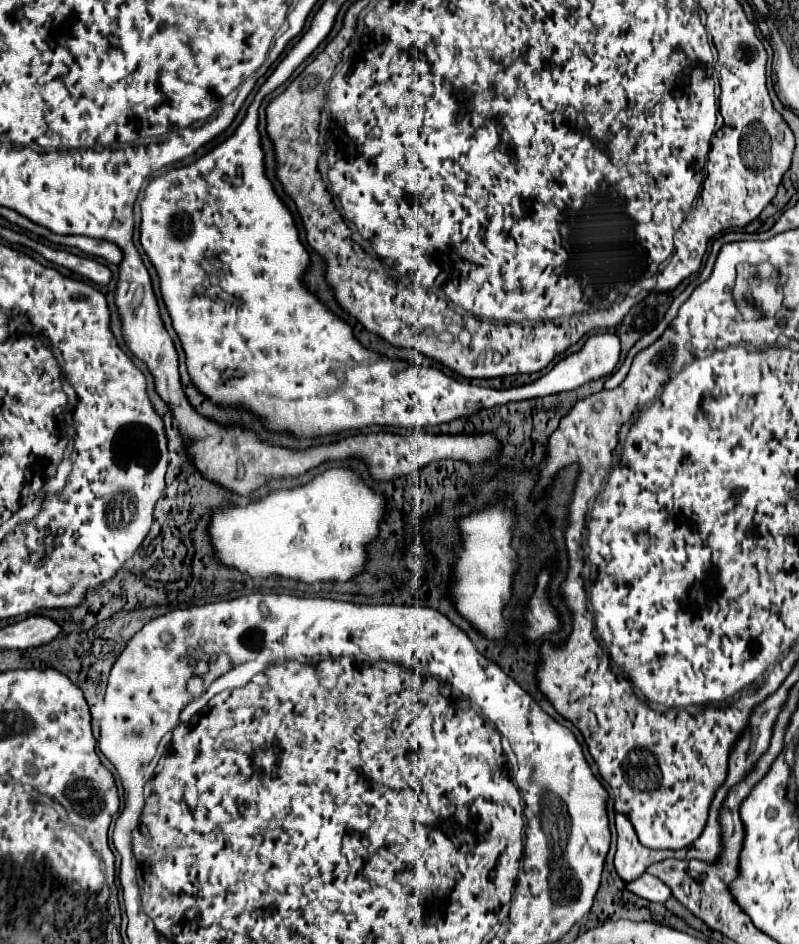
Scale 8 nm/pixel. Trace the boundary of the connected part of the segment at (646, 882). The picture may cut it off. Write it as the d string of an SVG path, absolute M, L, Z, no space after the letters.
M643 874L641 878L629 882L627 890L631 890L633 894L637 894L649 902L665 902L673 896L671 890L667 888L667 884L663 884L659 878L651 876L651 874Z

